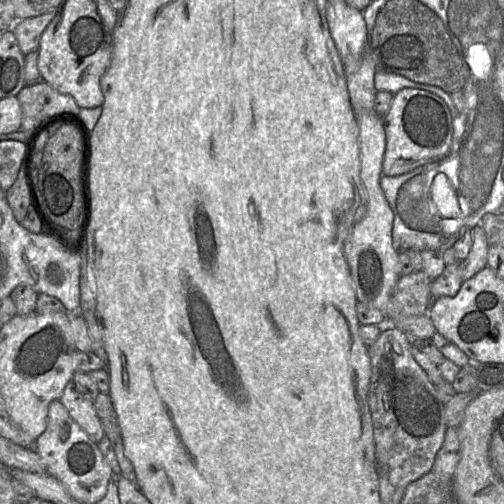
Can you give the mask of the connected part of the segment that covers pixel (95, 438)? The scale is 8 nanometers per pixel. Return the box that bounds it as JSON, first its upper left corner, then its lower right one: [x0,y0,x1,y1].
[59,380,105,444]

